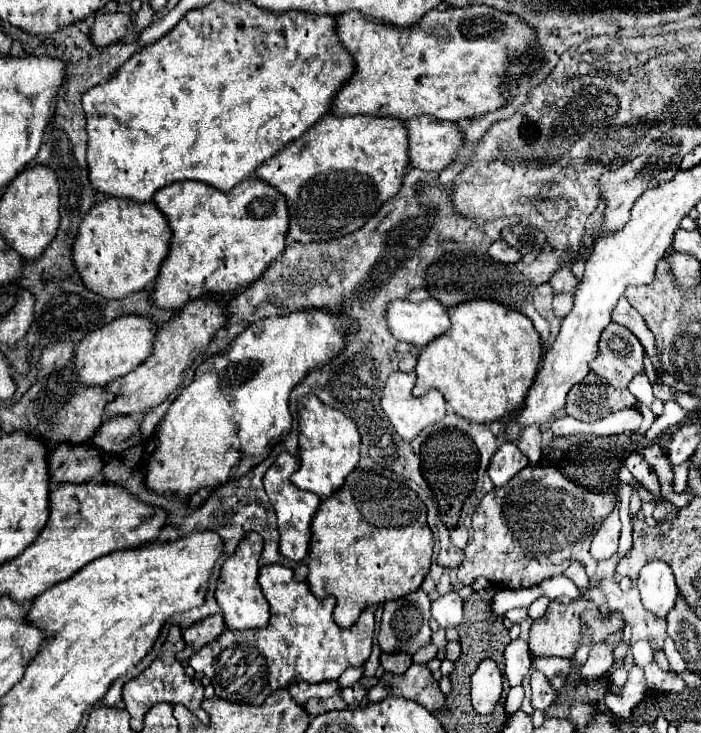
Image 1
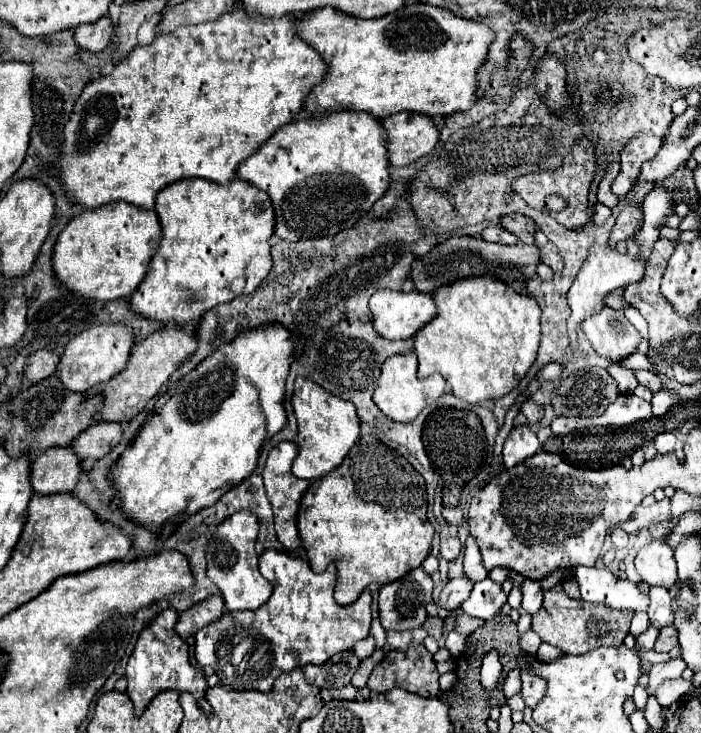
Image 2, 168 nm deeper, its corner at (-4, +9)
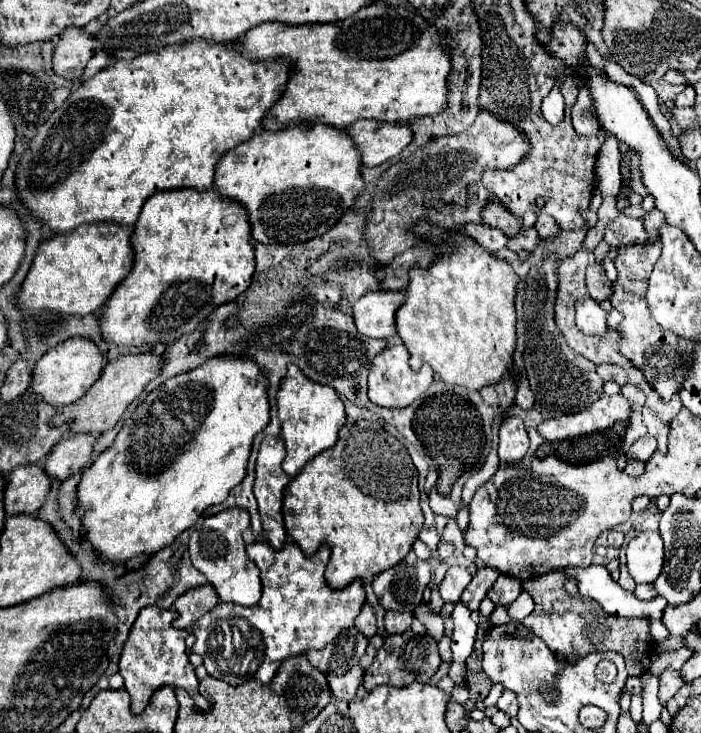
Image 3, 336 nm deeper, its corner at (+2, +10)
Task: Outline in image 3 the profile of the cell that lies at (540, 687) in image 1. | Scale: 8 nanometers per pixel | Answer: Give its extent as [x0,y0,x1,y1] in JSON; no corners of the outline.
[497,691,519,717]

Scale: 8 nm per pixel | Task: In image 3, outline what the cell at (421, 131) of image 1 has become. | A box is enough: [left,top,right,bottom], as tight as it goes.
[347,121,413,167]

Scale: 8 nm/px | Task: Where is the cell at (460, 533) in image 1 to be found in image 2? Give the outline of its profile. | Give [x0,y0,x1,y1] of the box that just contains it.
[443,508,465,526]

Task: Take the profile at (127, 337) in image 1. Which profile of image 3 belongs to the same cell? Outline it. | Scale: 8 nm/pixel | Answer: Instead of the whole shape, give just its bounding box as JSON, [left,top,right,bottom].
[31,337,105,407]

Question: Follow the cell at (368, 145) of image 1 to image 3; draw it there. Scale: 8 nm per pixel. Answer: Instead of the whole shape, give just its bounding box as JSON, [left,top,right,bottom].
[213,123,363,245]

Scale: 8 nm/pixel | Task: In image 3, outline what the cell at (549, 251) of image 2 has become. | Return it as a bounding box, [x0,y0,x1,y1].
[507,225,539,251]

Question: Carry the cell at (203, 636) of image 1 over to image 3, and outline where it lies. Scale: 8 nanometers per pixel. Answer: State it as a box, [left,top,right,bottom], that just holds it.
[173,585,219,629]

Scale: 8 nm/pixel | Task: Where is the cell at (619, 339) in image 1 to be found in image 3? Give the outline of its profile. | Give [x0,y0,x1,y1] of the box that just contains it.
[575,297,607,335]

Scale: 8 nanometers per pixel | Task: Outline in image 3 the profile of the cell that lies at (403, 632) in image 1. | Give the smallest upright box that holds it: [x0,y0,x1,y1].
[373,549,431,613]

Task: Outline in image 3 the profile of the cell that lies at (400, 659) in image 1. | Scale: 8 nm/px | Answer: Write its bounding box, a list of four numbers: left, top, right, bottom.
[385,613,413,633]

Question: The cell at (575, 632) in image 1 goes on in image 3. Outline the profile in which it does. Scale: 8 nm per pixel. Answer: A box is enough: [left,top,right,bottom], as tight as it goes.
[521,571,655,677]

